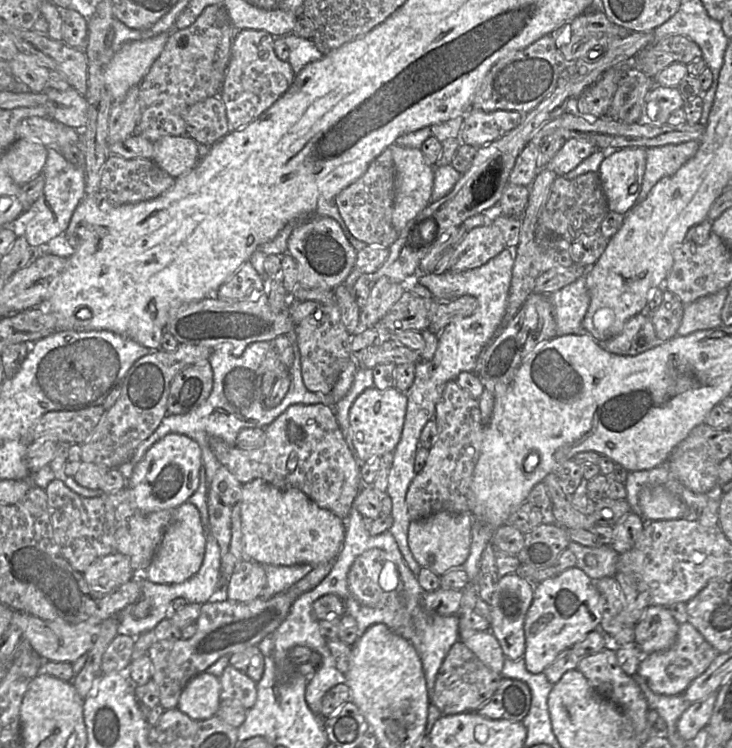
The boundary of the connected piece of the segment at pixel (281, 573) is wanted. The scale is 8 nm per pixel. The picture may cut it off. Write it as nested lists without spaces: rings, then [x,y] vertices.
[[[311,564],[292,566],[264,565],[267,582],[260,594],[260,599],[269,599],[288,589],[309,574],[314,567]]]

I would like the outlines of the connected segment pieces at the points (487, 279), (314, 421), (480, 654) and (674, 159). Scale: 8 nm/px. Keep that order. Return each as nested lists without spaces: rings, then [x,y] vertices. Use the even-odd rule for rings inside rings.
[[[505,248],[501,251],[500,254],[490,259],[484,265],[462,271],[462,272],[450,272],[446,271],[442,274],[436,275],[433,273],[421,274],[417,275],[413,280],[416,280],[419,284],[426,287],[435,300],[450,300],[453,301],[465,295],[473,296],[478,301],[478,306],[474,313],[468,317],[455,318],[452,322],[450,322],[438,335],[438,347],[436,352],[431,360],[421,360],[420,364],[424,364],[427,366],[427,387],[423,395],[424,411],[426,413],[430,413],[430,418],[427,418],[427,422],[433,418],[433,411],[435,409],[435,405],[440,400],[444,387],[447,382],[451,380],[456,380],[457,376],[461,372],[475,372],[476,365],[480,354],[483,350],[488,346],[488,344],[493,340],[499,330],[503,325],[503,318],[505,315],[508,294],[512,279],[512,270],[514,266],[514,251],[509,248]]]
[[[323,403],[314,405],[294,404],[264,428],[265,443],[254,450],[245,450],[219,438],[211,439],[211,449],[219,462],[242,484],[262,479],[279,489],[298,489],[319,507],[346,520],[353,501],[362,487],[359,464],[349,451],[332,407]]]
[[[464,630],[460,633],[463,642],[488,668],[501,674],[505,655],[499,641],[489,630]]]
[[[699,141],[668,144],[646,149],[646,166],[637,203],[645,200],[662,178],[674,175],[699,148]]]

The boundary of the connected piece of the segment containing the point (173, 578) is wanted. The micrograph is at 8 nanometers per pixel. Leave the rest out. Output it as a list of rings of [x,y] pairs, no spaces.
[[[185,502],[174,509],[173,521],[167,528],[162,541],[150,565],[139,578],[147,578],[156,584],[178,584],[188,580],[200,569],[206,549],[206,532],[201,522],[199,510],[190,502]]]

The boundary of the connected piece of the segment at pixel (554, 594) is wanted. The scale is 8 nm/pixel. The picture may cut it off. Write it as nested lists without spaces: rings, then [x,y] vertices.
[[[577,567],[546,579],[534,588],[534,596],[524,622],[524,661],[532,674],[542,673],[564,650],[600,627],[602,599],[593,581]]]

